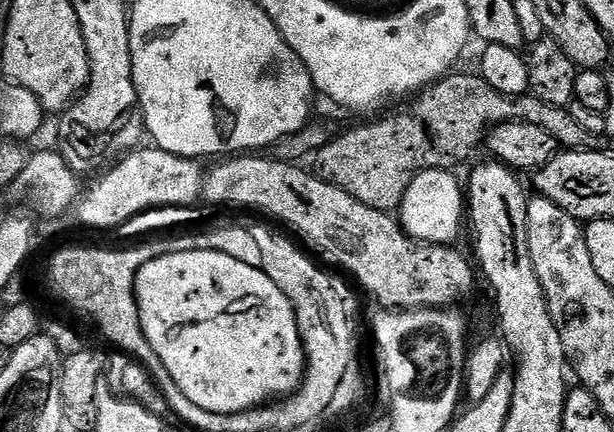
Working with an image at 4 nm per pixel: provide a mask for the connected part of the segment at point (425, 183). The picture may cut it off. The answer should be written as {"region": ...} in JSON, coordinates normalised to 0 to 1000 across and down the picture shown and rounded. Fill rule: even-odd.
{"region":[[[735,394],[689,396],[661,438],[648,481],[648,514],[674,556],[699,567],[736,567],[744,558],[749,514],[759,507],[759,451],[752,424],[736,407]]]}

